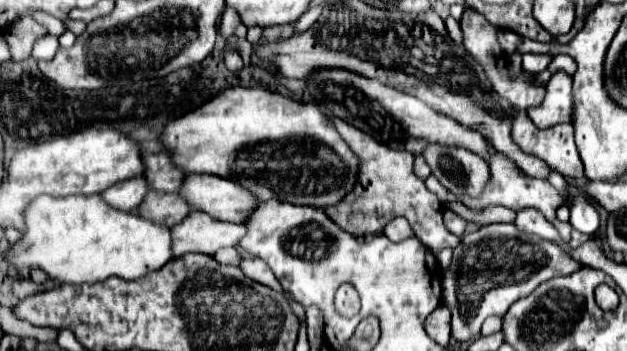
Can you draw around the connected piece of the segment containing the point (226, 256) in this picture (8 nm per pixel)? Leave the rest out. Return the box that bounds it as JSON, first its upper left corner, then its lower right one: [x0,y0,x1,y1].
[214,248,240,264]

